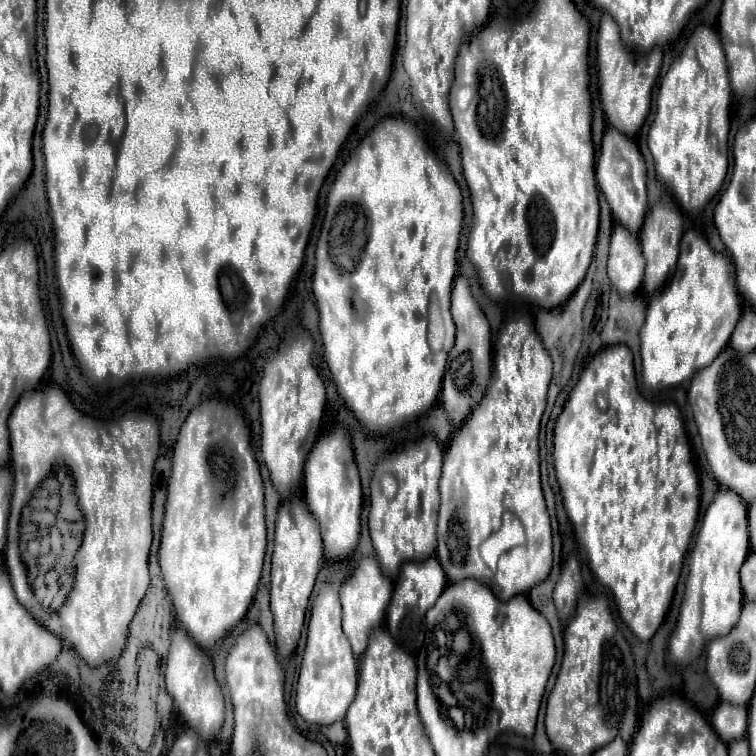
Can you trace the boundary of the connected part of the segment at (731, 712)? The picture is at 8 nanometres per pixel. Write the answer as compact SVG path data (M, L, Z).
M720 702L712 714L712 726L724 742L744 738L748 726L748 706Z

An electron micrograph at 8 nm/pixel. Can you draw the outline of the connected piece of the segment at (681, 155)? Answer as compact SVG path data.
M701 24L660 82L656 116L648 134L656 176L686 214L698 212L722 188L728 174L730 98L732 88L728 88L728 64L720 52L720 36L714 28Z

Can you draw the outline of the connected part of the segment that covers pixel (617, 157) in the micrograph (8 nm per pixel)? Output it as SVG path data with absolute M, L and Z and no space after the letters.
M608 126L604 140L602 140L602 154L596 164L596 180L600 190L604 192L614 220L624 224L632 234L638 234L646 216L648 196L646 196L646 162L640 154L636 142L630 136L624 136L622 132L616 132L616 128Z

